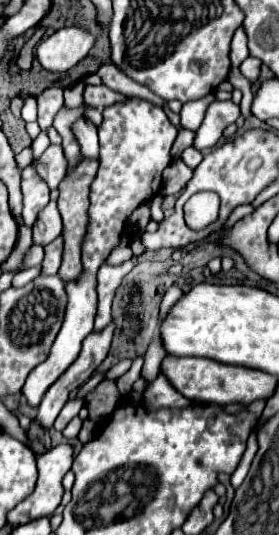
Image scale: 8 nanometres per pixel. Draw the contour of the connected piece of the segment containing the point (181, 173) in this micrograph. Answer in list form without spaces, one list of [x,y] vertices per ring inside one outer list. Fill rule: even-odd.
[[[174,160],[166,172],[164,172],[164,194],[176,194],[180,192],[192,178],[192,170],[184,164],[184,162],[178,162]]]

